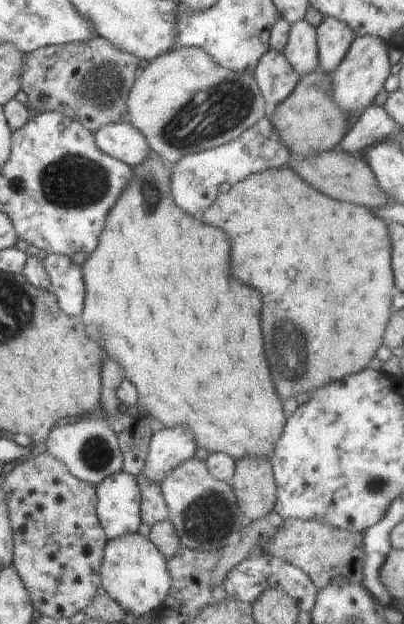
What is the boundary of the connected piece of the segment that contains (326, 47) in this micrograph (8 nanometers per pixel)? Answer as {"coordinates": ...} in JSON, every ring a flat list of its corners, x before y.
{"coordinates":[[324,16,316,28,316,38,319,70,331,76,356,38,355,32,346,23,333,16]]}

